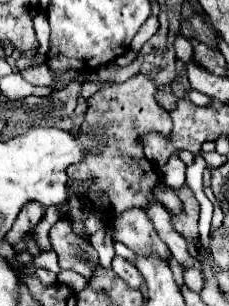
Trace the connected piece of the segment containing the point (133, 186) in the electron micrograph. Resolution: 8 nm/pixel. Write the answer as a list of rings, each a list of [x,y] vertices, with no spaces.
[[[137,74],[123,84],[111,84],[109,88],[99,90],[87,100],[88,109],[81,129],[88,132],[89,128],[96,128],[97,118],[113,118],[109,122],[109,132],[113,133],[108,133],[107,148],[101,156],[85,156],[83,164],[77,164],[67,172],[71,180],[93,180],[93,184],[85,192],[87,198],[107,194],[107,218],[113,218],[131,208],[147,210],[157,202],[155,188],[161,184],[161,178],[159,172],[155,172],[153,164],[145,158],[141,138],[149,132],[159,132],[167,138],[171,134],[173,122],[171,116],[155,102],[155,90],[157,86],[149,78]]]

